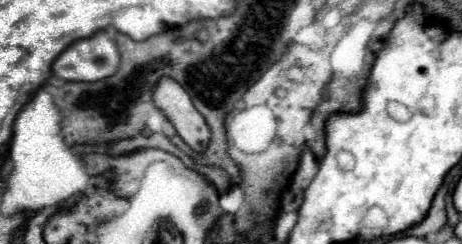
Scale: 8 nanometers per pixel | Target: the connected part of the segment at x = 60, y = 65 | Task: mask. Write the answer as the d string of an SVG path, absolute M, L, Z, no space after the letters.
M105 30L93 38L77 40L53 62L53 74L63 80L93 82L113 76L121 62L117 44Z

